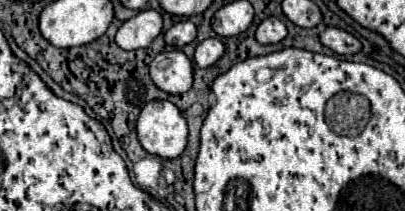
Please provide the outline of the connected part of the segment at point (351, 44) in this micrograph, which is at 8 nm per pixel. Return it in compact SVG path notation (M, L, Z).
M325 28L321 32L321 44L341 56L355 54L361 50L361 42L353 34L345 32L341 28Z

